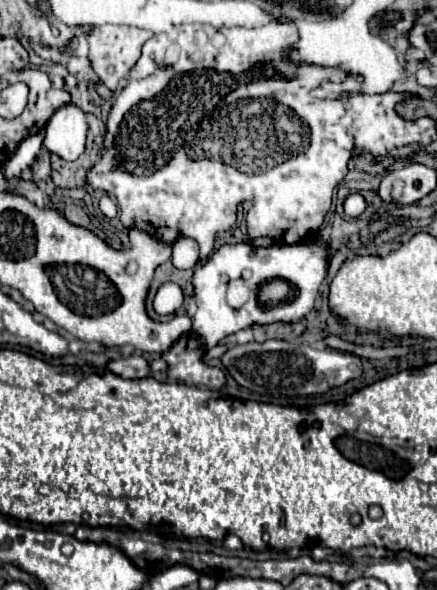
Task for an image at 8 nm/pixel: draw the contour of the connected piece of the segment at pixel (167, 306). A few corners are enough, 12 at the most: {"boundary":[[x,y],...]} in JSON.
{"boundary":[[167,281],[157,289],[153,309],[173,315],[183,305],[183,291]]}

